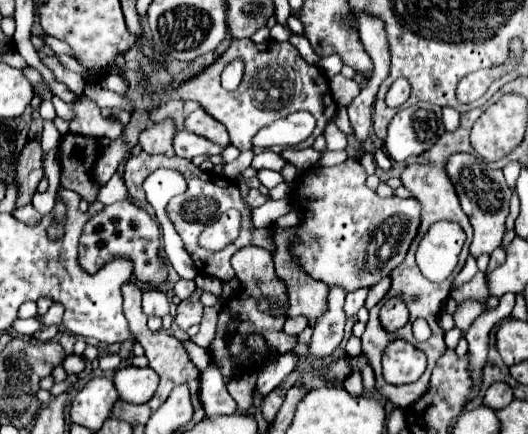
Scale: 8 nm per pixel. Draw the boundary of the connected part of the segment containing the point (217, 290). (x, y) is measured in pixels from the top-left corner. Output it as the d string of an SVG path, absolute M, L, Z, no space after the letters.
M197 274L195 282L197 282L197 288L201 288L201 290L205 290L205 292L211 292L211 294L215 294L215 296L221 296L221 280L205 278L205 276Z

